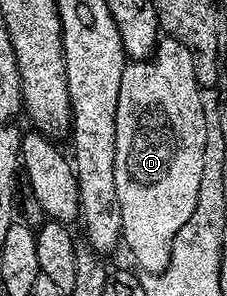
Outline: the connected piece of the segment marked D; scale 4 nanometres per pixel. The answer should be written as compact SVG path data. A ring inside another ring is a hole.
M172 37L159 38L158 46L148 59L127 62L124 77L120 77L120 101L116 101L116 197L120 197L120 217L122 218L121 242L126 243L130 255L143 268L145 274L158 275L168 265L172 257L172 241L176 233L184 225L188 225L188 217L192 217L192 209L196 209L196 197L200 197L200 176L204 174L204 141L206 140L206 105L203 88L196 81L196 69L192 69L192 53L180 45Z

